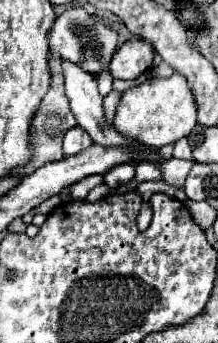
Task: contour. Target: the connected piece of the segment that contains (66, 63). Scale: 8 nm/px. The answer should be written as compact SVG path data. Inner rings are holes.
M60 60L66 96L70 100L70 110L80 128L84 128L90 138L100 146L126 146L132 144L134 148L146 148L136 142L128 142L106 124L104 110L102 110L102 96L98 92L98 80L92 72L86 72L80 64L70 60Z

